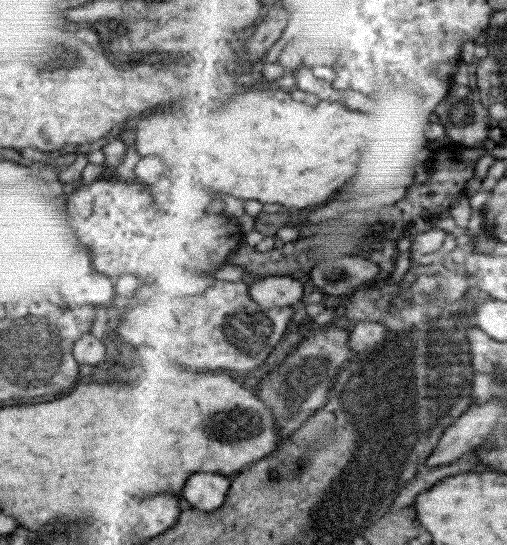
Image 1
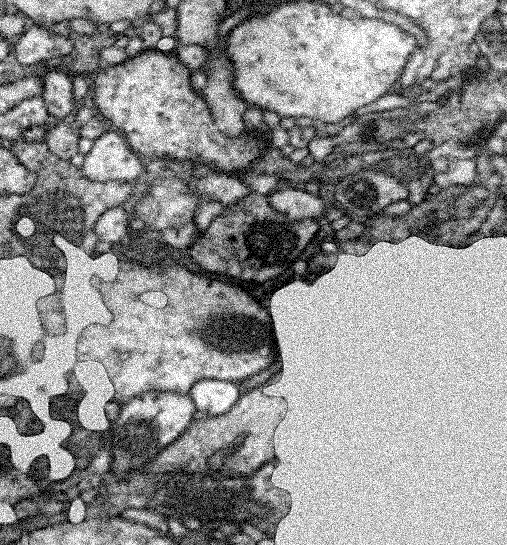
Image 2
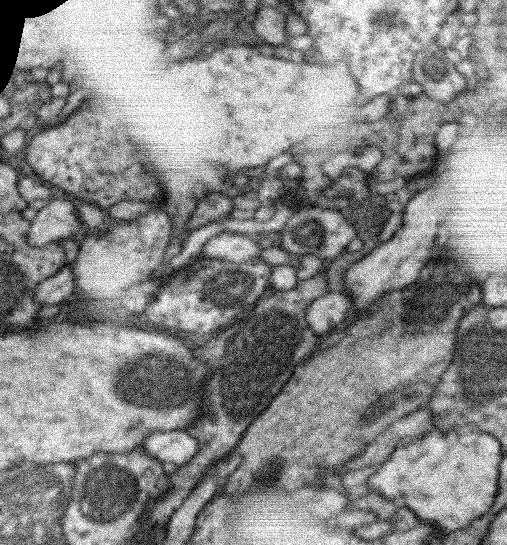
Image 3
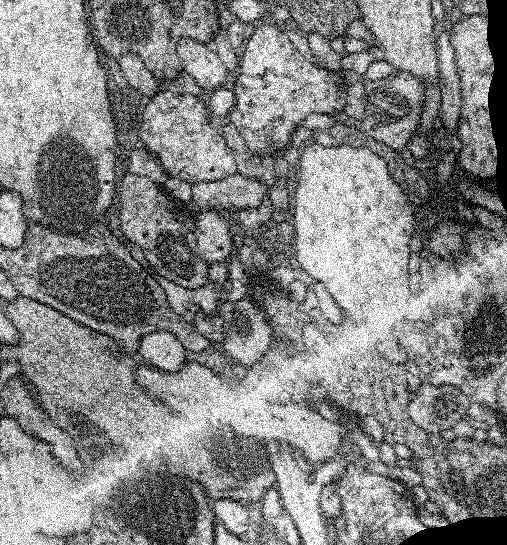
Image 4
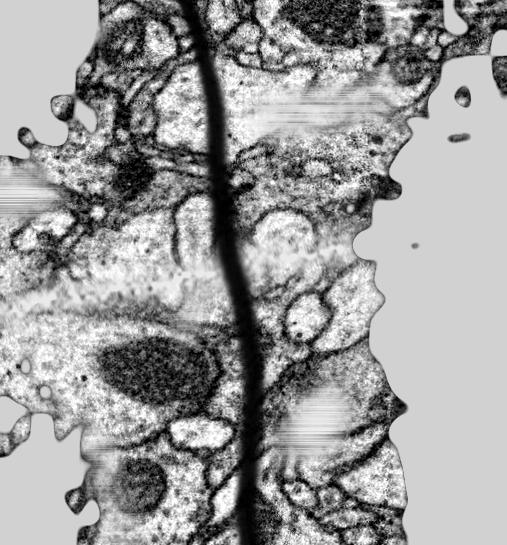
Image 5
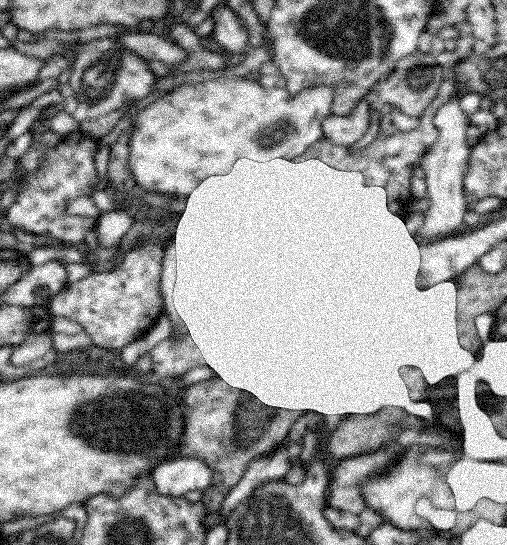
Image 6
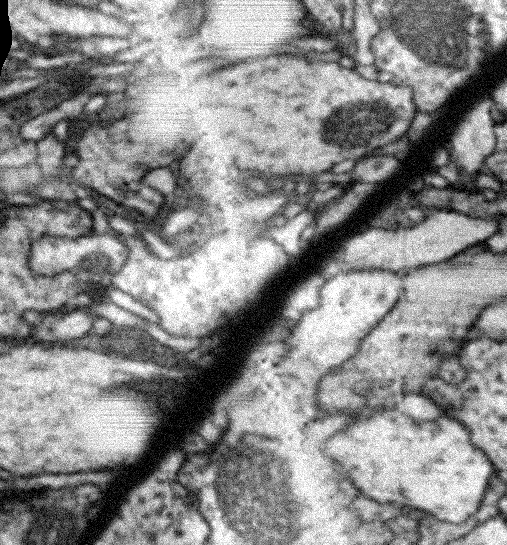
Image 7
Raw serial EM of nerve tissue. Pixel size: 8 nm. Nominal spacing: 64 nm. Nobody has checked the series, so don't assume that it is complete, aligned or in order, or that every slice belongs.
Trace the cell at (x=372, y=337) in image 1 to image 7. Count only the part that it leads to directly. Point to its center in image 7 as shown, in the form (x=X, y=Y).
(x=303, y=296)

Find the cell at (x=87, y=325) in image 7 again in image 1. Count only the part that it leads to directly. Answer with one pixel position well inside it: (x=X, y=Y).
(x=88, y=351)

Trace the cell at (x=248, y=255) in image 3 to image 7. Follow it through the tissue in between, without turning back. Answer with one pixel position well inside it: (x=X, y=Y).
(x=269, y=262)

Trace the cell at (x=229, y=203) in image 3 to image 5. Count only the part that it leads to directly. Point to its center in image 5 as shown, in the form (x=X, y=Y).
(x=165, y=189)

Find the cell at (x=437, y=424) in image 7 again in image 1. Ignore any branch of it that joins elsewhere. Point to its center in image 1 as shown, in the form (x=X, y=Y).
(x=478, y=517)

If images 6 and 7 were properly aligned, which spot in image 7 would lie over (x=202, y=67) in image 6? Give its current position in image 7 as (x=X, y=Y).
(x=293, y=44)

